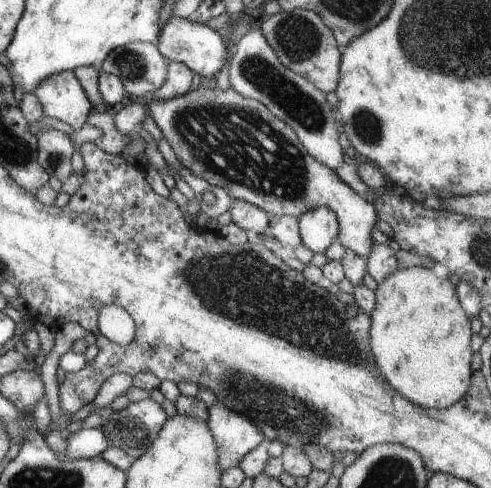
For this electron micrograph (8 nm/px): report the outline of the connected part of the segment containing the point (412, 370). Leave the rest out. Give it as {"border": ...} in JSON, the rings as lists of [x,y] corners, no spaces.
{"border":[[[415,266],[395,270],[375,290],[376,303],[371,314],[371,349],[381,374],[390,386],[404,398],[426,408],[443,409],[452,406],[467,394],[471,387],[472,318],[460,304],[457,288],[448,279],[440,278],[431,268]]]}

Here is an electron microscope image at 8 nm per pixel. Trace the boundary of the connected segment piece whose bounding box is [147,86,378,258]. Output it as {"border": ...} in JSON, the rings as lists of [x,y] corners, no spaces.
{"border":[[[220,87],[189,90],[182,96],[171,99],[147,100],[150,118],[158,125],[163,137],[172,146],[181,165],[194,176],[201,177],[215,187],[226,190],[236,200],[243,200],[267,212],[268,218],[282,215],[298,218],[305,210],[324,205],[336,213],[339,220],[338,241],[346,249],[366,258],[375,243],[371,230],[377,223],[377,210],[362,196],[354,192],[326,164],[315,159],[300,142],[297,134],[283,120],[276,118],[259,99],[251,99],[238,94],[232,87],[223,90]]]}

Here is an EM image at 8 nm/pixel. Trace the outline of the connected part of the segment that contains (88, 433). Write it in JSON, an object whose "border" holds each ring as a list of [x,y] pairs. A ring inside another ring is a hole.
{"border":[[[80,429],[70,433],[66,439],[65,457],[91,459],[100,457],[109,447],[108,439],[101,429]]]}

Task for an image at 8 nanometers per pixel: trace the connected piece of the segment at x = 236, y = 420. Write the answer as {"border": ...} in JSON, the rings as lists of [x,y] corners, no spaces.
{"border":[[[216,399],[209,407],[207,423],[212,431],[219,454],[219,465],[223,471],[239,466],[246,454],[268,441],[255,422],[226,406],[222,399]]]}

